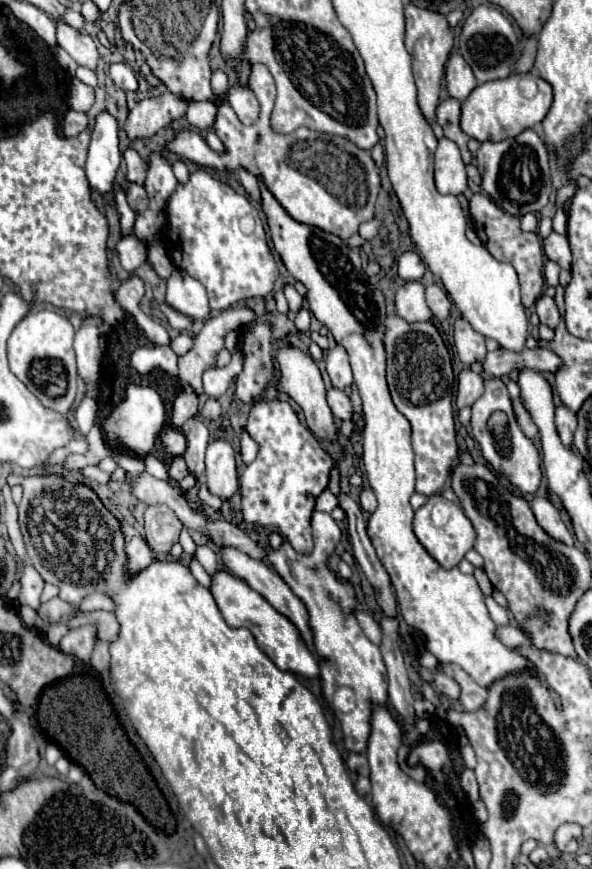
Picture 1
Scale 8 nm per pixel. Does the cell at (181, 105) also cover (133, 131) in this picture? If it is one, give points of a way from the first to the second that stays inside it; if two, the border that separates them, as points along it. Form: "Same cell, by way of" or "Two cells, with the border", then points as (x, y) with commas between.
Same cell, by way of (165, 106)

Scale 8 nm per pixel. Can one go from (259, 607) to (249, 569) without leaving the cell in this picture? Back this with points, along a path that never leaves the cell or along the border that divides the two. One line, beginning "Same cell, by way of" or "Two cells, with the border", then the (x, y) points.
Two cells, with the border (222, 567), (231, 572), (233, 576), (244, 580), (255, 592), (259, 592), (277, 612), (287, 616), (299, 629), (307, 646), (314, 651)

